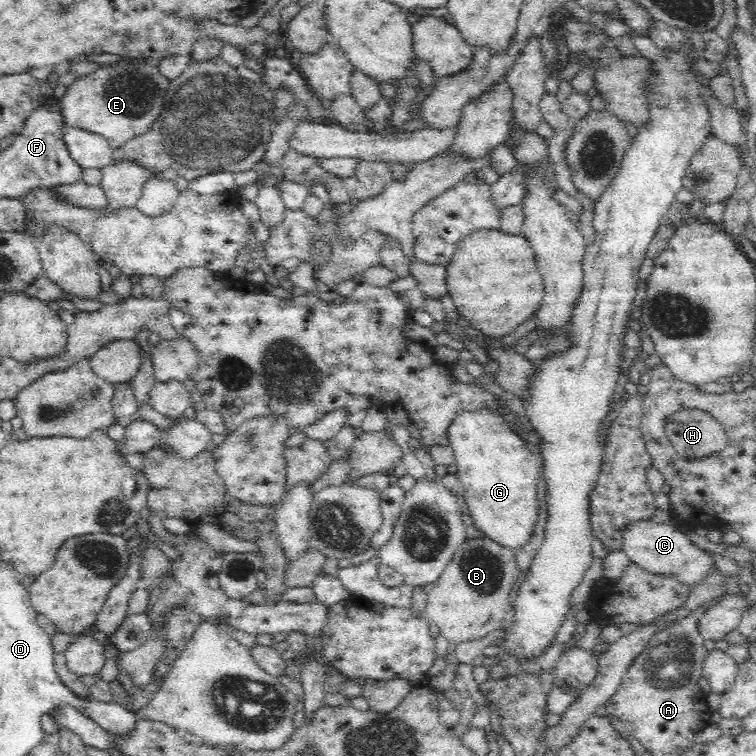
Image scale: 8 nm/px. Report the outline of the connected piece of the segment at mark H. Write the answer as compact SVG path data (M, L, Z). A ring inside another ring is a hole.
M701 409L672 414L665 432L676 453L688 462L722 452L728 445L728 434L722 424Z

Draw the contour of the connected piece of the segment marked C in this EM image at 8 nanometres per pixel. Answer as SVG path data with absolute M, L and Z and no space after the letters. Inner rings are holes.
M649 519L626 522L622 530L622 550L632 562L652 572L673 572L682 582L692 585L700 581L714 567L708 552L698 548L686 533L677 528L677 522L662 524Z

